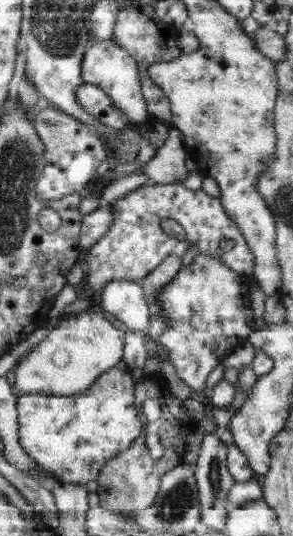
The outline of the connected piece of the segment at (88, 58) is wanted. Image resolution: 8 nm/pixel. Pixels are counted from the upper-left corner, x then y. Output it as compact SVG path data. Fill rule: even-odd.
M93 39L85 49L81 65L81 78L99 86L113 101L113 104L129 117L130 126L139 128L144 122L151 121L148 104L145 102L142 86L138 80L138 66L136 60L123 47L109 40Z

